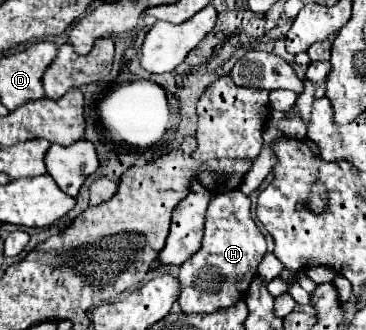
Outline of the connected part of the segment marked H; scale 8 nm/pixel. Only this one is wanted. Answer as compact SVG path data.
M239 190L213 194L205 216L203 246L179 268L181 310L185 314L211 314L233 306L247 294L265 252L265 236L251 218L251 200Z

